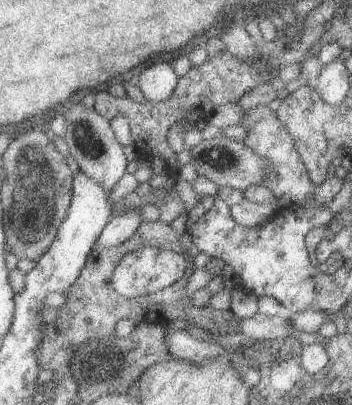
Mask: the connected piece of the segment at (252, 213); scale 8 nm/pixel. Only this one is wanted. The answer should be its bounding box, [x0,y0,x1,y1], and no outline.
[232,198,294,228]

